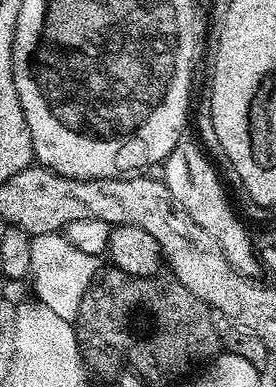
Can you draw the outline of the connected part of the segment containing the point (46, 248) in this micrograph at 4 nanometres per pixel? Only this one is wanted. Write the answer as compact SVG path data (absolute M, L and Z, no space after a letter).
M51 231L45 235L32 236L30 284L32 283L33 289L36 290L35 298L54 313L58 313L58 317L75 321L86 289L98 278L98 272L101 270L100 262L97 256L82 253L82 249L70 245L67 234Z

